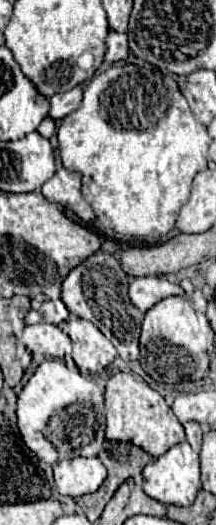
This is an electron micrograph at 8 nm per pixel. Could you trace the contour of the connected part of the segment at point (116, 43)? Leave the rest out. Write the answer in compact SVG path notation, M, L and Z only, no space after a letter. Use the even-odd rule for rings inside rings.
M110 31L108 37L106 37L106 59L108 63L116 63L116 61L122 61L128 57L128 39L124 33L116 33L116 31Z

